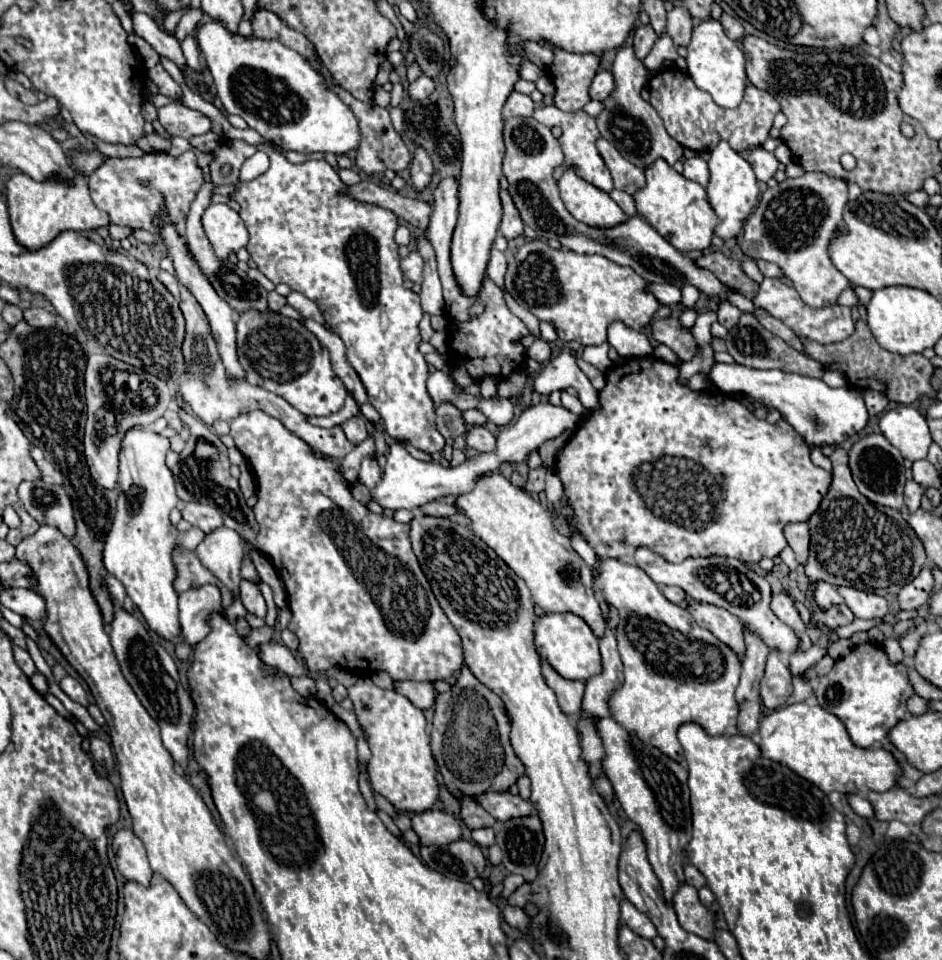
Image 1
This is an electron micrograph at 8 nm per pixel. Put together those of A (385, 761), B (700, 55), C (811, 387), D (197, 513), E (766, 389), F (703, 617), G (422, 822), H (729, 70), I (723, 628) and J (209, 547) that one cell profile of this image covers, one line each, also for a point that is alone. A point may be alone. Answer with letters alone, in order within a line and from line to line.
A
B H
C E
D
F I
G
J

